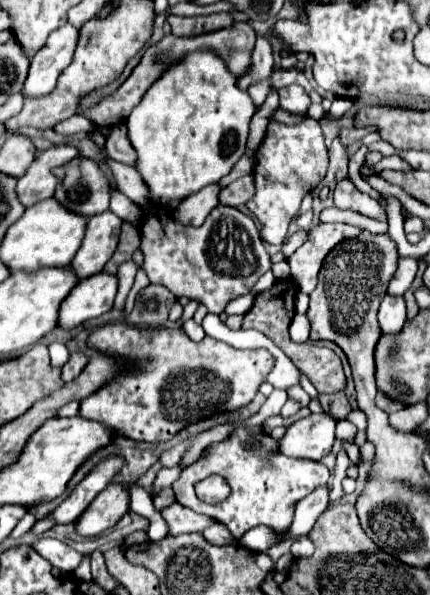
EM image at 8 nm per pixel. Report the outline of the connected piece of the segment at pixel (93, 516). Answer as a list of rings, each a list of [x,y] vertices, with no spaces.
[[[113,482],[91,502],[91,506],[87,506],[87,510],[75,522],[75,532],[83,538],[99,536],[101,532],[113,528],[121,516],[127,514],[127,510],[129,488]]]

